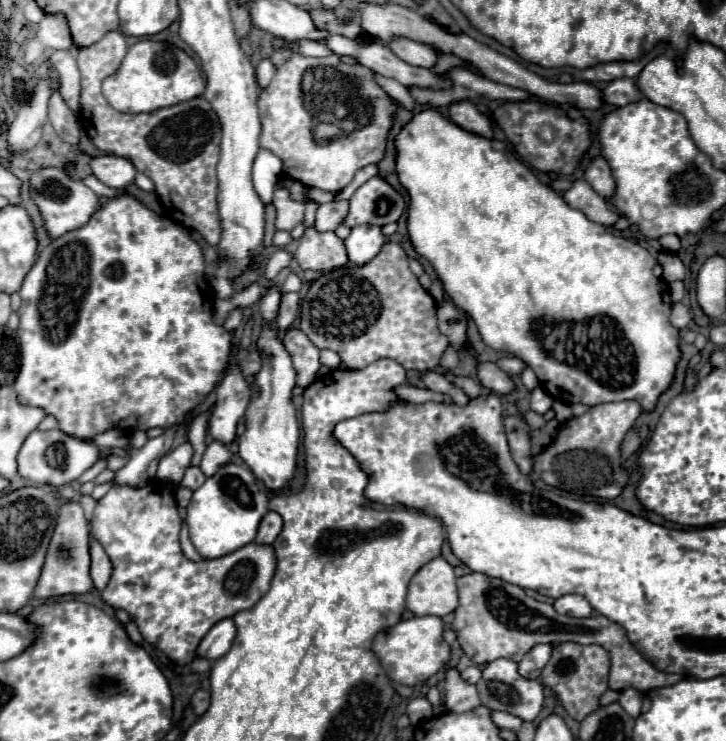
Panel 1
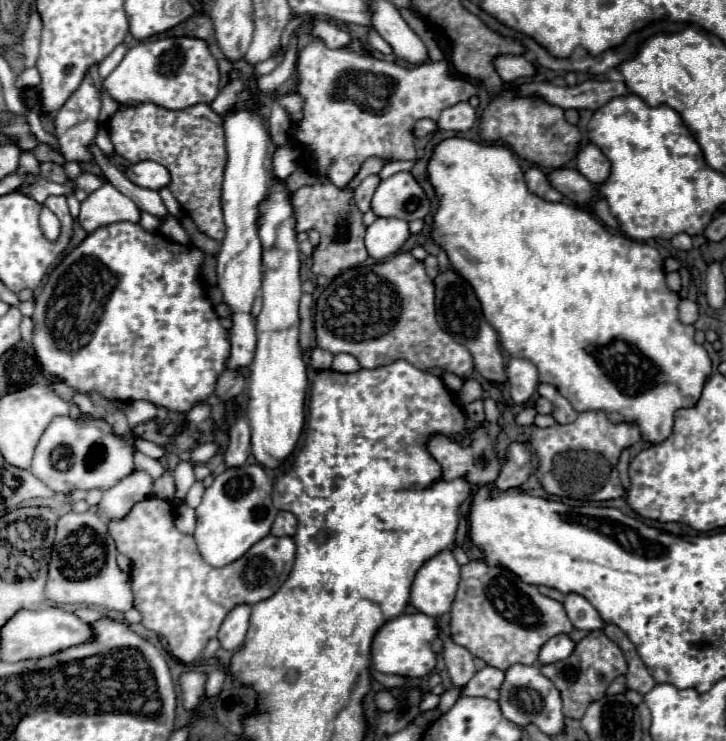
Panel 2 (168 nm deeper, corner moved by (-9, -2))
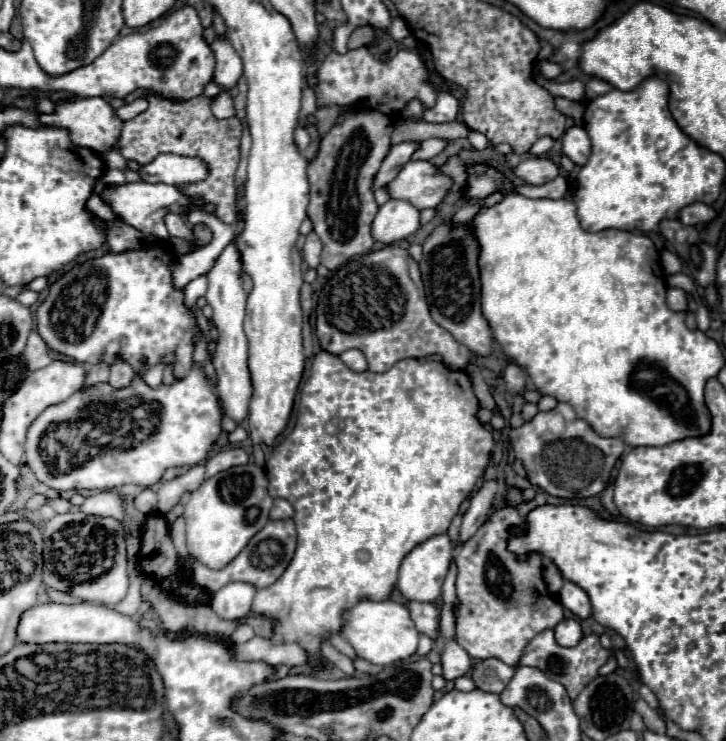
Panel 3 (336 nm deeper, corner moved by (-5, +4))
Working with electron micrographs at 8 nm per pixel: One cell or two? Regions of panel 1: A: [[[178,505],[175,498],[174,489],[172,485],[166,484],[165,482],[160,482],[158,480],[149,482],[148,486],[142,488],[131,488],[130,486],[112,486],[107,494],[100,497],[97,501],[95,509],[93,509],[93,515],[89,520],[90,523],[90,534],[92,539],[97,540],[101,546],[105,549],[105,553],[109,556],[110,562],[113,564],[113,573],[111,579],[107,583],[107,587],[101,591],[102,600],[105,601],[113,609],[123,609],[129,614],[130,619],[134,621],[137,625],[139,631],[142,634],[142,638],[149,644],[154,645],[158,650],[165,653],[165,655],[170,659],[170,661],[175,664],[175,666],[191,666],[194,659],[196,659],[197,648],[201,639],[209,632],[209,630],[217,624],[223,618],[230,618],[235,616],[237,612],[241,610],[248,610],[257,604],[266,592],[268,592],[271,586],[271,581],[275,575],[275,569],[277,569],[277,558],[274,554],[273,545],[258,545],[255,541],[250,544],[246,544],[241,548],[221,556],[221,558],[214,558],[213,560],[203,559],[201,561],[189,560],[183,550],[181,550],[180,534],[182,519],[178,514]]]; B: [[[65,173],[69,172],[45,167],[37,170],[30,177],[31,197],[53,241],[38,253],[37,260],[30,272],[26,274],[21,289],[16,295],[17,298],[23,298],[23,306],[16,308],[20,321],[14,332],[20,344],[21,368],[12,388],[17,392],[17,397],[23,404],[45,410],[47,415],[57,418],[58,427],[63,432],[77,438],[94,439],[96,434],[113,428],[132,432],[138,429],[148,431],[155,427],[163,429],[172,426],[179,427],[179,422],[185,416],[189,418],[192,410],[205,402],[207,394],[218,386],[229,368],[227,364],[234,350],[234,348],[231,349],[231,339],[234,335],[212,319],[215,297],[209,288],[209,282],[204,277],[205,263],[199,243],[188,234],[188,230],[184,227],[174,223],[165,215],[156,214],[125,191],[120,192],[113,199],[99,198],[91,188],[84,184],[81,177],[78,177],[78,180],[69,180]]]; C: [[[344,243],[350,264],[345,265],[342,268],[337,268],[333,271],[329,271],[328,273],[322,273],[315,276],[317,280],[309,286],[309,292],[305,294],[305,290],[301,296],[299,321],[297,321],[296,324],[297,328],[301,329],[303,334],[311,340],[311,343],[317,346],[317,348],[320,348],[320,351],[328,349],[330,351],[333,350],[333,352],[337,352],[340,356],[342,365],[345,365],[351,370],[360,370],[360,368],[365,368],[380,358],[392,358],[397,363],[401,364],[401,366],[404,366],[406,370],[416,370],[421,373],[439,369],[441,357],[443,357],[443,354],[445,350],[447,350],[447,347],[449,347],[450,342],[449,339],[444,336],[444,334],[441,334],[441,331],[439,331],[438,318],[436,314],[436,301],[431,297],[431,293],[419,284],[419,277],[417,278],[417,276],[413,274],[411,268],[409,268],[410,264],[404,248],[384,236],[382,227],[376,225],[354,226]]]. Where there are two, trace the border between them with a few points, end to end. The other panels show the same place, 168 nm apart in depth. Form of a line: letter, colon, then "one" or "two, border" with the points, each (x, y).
A: one
B: two, border (100, 198), (100, 208), (86, 222), (53, 239)
C: two, border (388, 239), (370, 260), (360, 265), (350, 264)

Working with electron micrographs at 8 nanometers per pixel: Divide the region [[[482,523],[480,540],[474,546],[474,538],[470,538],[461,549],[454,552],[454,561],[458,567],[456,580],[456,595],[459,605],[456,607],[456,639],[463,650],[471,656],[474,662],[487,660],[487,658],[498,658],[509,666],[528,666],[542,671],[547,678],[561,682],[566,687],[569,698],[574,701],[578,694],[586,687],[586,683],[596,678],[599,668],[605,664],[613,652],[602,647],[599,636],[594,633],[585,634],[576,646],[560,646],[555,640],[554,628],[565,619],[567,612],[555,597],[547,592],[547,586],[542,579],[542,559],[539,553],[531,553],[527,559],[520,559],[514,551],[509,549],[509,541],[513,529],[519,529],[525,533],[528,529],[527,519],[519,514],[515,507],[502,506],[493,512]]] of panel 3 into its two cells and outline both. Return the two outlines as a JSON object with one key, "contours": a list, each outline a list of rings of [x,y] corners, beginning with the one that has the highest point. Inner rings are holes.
{"contours":[[[[502,506],[493,513],[479,528],[480,540],[476,542],[476,546],[474,546],[474,538],[470,538],[461,549],[454,552],[454,561],[458,567],[455,587],[459,598],[459,605],[455,610],[456,639],[474,662],[498,658],[509,666],[517,667],[528,642],[544,630],[554,629],[565,619],[567,612],[559,601],[547,592],[547,586],[542,579],[543,556],[539,553],[531,553],[527,559],[520,559],[509,549],[513,529],[525,533],[528,529],[527,519],[520,515],[515,507]]],[[[553,629],[544,630],[525,646],[517,667],[528,666],[538,669],[547,678],[555,680],[555,682],[561,682],[566,687],[569,698],[574,701],[583,687],[586,687],[586,683],[596,678],[599,668],[605,664],[608,657],[613,655],[610,649],[606,650],[602,647],[598,638],[599,636],[594,633],[585,634],[576,646],[565,647],[556,642]]]]}

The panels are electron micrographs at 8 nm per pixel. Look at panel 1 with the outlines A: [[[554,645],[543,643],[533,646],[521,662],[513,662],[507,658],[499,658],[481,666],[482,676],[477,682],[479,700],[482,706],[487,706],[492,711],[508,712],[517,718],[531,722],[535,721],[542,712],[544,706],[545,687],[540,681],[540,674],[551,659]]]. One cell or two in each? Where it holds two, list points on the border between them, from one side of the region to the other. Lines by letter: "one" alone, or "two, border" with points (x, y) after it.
A: two, border (518, 663), (517, 669), (523, 676), (539, 679)

